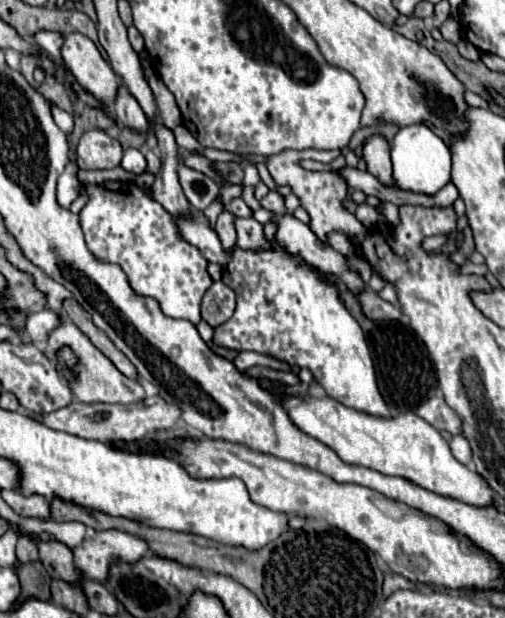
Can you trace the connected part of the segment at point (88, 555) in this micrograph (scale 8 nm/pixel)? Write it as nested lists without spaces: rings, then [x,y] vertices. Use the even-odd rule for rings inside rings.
[[[109,530],[97,532],[91,538],[85,538],[81,546],[73,548],[77,568],[91,580],[105,582],[109,564],[117,560],[137,562],[139,558],[149,554],[147,540],[123,532],[123,530]]]

